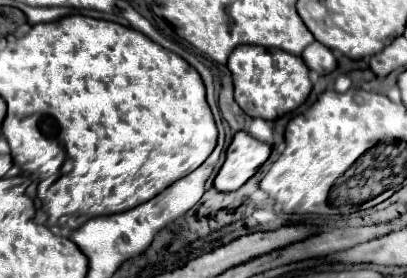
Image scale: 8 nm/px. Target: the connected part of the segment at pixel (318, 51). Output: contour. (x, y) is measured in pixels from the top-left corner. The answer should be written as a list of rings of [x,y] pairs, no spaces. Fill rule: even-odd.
[[[320,42],[310,44],[310,48],[306,48],[306,52],[302,52],[302,60],[306,62],[306,66],[318,74],[330,74],[336,70],[338,62],[336,56],[332,54],[330,48],[326,48]]]

